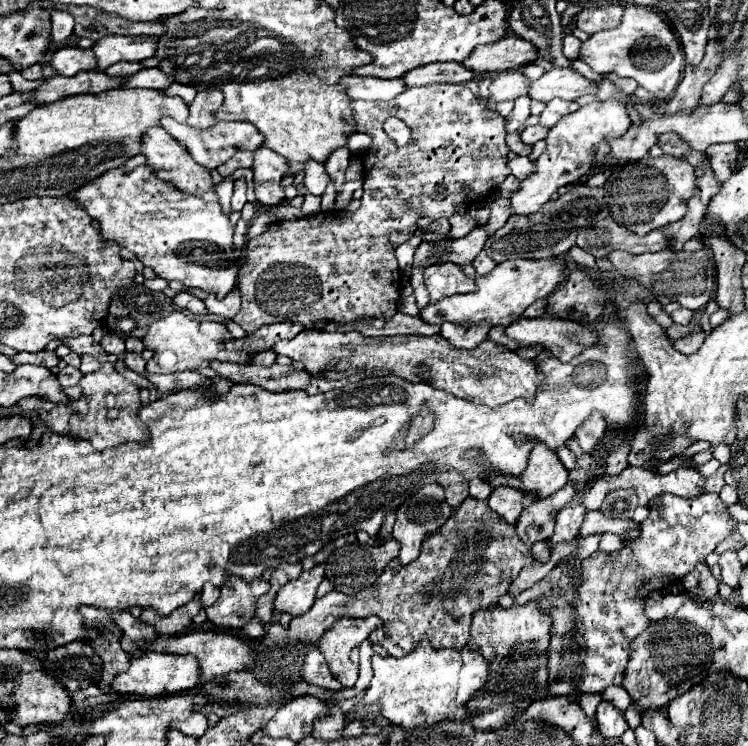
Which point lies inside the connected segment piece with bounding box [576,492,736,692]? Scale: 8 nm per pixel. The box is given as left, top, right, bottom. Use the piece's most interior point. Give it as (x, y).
(678, 534)

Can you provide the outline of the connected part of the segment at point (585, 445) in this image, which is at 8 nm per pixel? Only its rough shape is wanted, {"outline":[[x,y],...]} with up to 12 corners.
{"outline":[[600,412],[576,430],[582,450],[590,454],[606,432]]}

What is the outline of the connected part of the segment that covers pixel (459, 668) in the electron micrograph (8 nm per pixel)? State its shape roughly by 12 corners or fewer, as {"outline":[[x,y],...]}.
{"outline":[[480,652],[374,654],[356,706],[404,728],[462,720],[486,688]]}

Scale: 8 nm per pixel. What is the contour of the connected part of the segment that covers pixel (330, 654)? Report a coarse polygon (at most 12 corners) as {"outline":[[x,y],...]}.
{"outline":[[341,618],[320,638],[330,672],[354,688],[358,664],[348,654],[382,628],[382,620]]}

